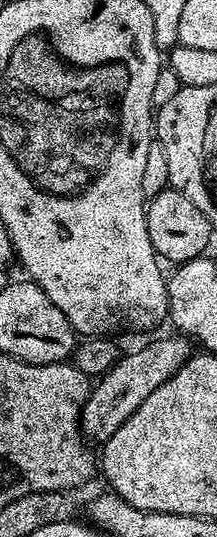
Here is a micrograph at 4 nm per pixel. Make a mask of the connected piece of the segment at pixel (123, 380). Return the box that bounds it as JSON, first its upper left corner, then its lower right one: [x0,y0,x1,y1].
[82,336,192,444]

